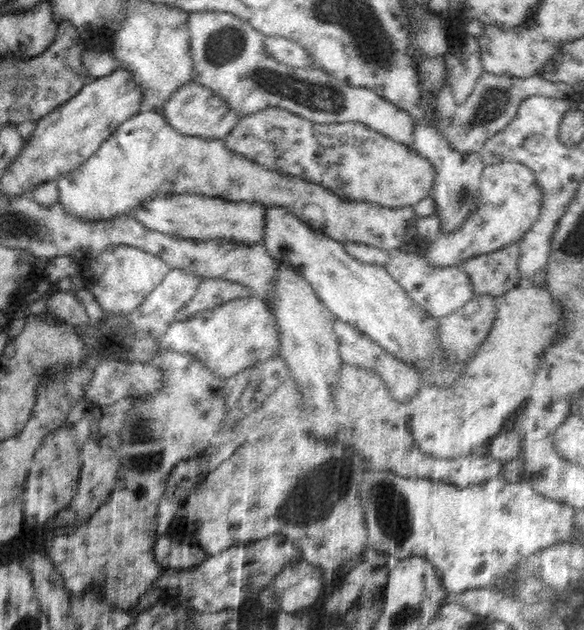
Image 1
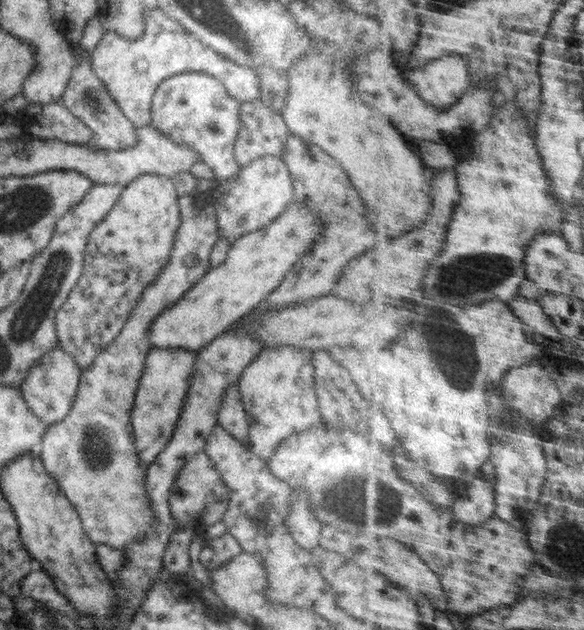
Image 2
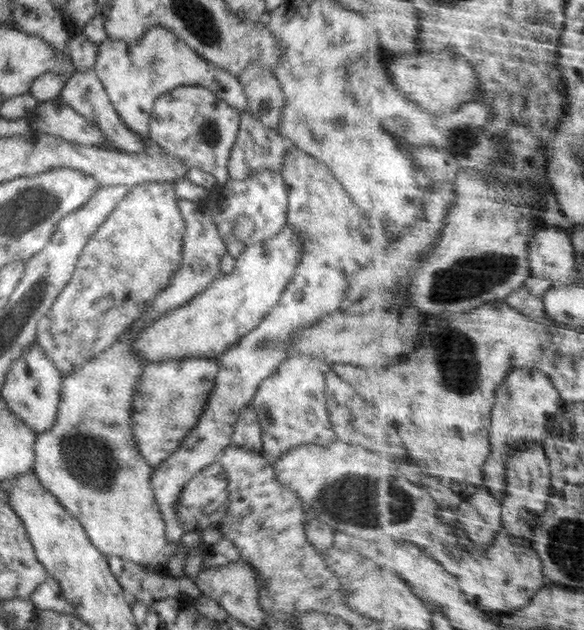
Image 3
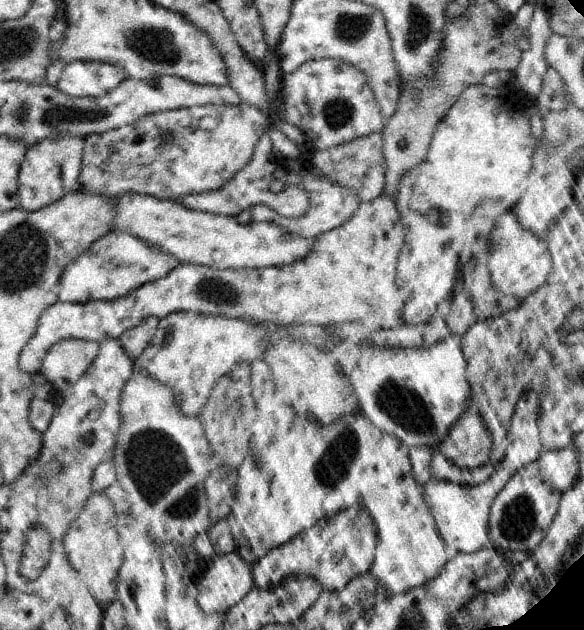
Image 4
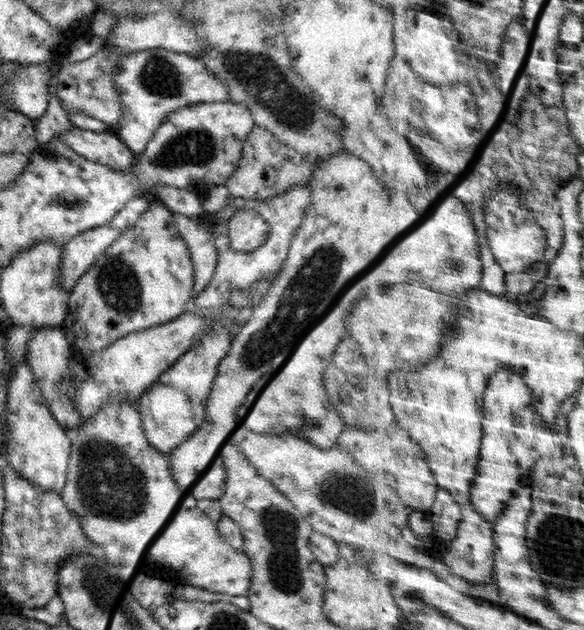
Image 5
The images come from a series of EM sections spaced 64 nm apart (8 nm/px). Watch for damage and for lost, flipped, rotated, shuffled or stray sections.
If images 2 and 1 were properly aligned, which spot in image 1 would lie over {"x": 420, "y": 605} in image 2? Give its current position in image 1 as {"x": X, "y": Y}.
{"x": 54, "y": 514}

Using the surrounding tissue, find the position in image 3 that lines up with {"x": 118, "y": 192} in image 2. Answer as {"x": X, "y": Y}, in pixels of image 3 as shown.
{"x": 120, "y": 195}

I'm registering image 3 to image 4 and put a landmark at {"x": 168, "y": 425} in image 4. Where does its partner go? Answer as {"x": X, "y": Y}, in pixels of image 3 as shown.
{"x": 328, "y": 468}

